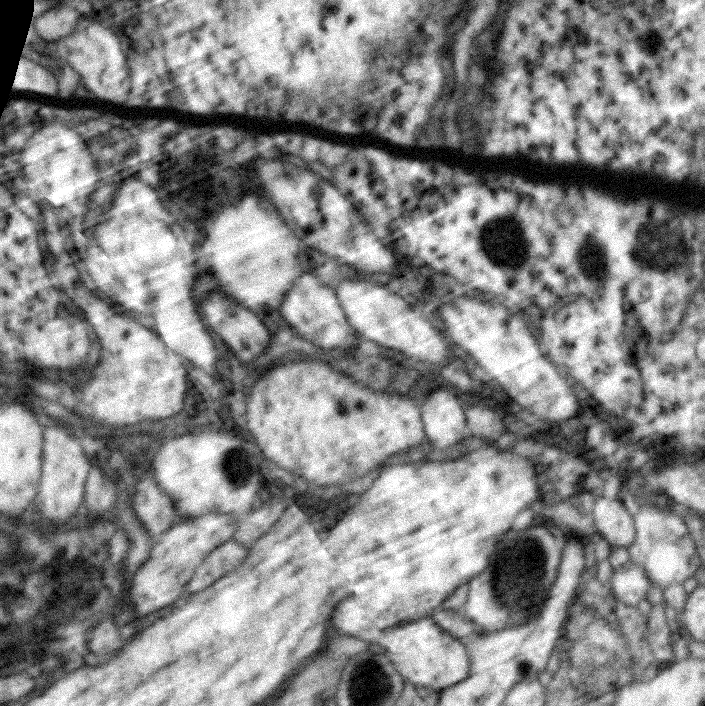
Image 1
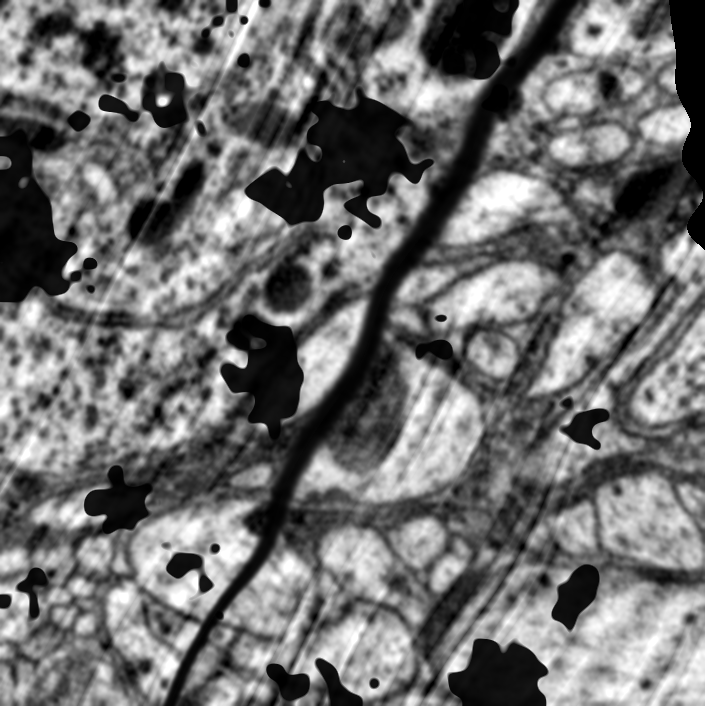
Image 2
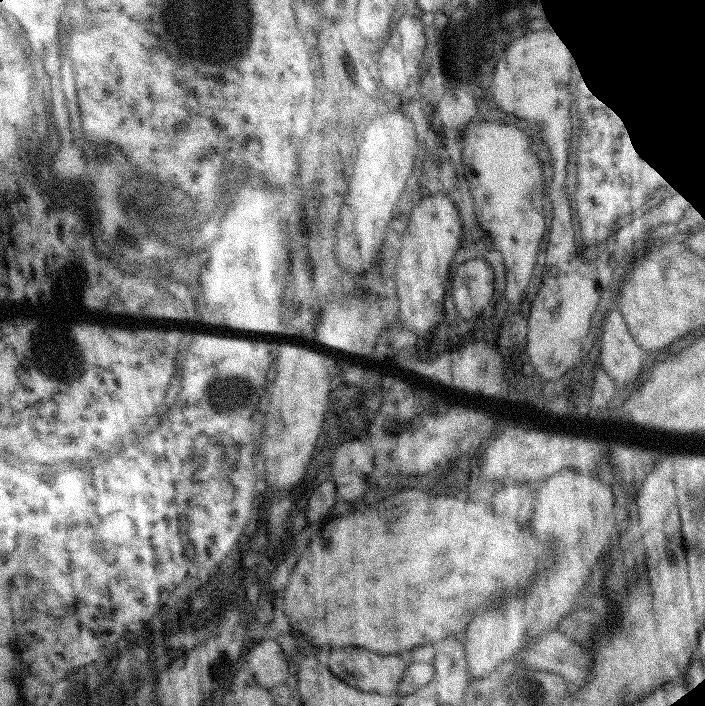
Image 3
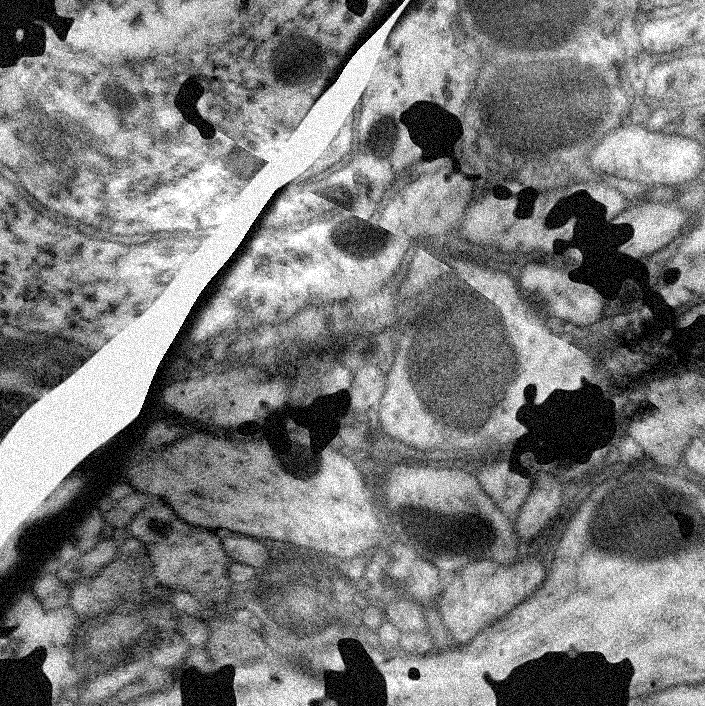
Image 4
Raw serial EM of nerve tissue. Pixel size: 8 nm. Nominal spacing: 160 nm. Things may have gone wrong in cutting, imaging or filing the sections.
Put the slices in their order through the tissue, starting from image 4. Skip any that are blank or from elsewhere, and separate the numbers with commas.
4, 2, 3, 1

